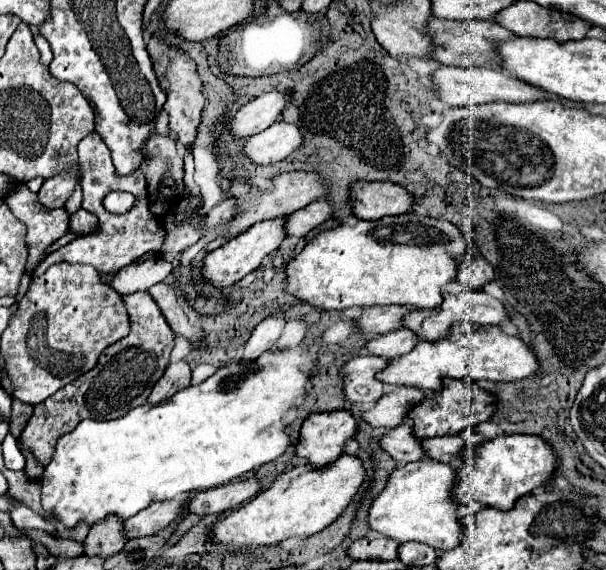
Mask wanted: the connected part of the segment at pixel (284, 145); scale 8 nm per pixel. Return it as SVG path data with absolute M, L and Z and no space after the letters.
M277 122L267 130L249 136L249 142L243 146L243 154L255 164L275 164L287 158L301 144L301 132L295 124Z

